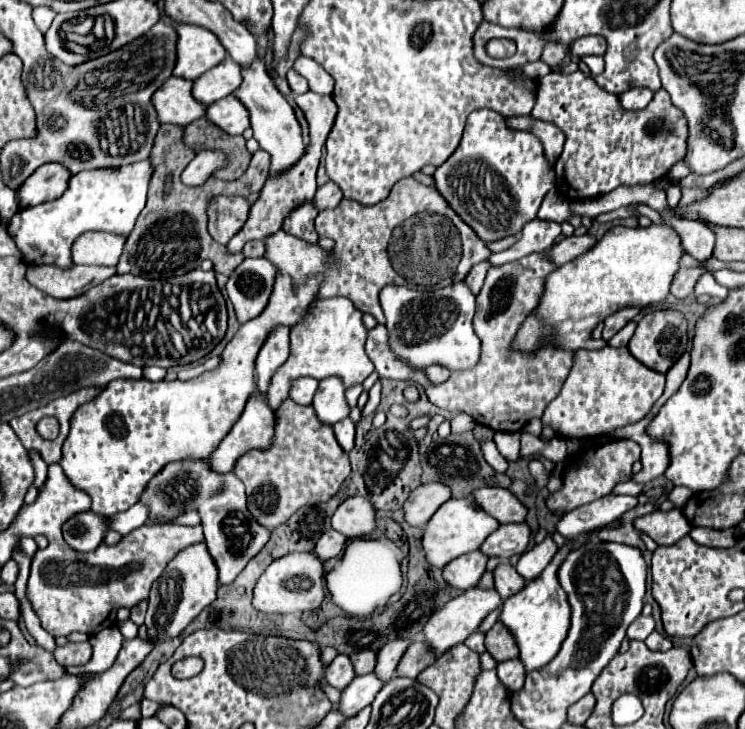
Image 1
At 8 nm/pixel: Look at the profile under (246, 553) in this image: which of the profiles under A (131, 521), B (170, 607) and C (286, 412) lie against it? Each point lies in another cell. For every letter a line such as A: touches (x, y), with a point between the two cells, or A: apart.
A: touches (148, 507)
B: touches (212, 561)
C: touches (246, 503)

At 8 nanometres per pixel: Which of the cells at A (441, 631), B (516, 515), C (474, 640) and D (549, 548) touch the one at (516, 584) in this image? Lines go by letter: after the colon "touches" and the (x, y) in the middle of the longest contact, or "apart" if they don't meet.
A: touches (498, 593)
B: apart
C: apart
D: touches (521, 574)

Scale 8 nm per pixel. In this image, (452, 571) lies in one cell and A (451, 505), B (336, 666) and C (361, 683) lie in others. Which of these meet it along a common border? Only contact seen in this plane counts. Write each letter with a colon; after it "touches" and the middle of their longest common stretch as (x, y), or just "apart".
A: touches (458, 557)
B: apart
C: apart

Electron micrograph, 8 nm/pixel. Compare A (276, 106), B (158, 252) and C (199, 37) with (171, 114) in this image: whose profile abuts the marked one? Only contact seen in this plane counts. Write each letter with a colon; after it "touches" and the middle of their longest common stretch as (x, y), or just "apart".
A: apart
B: touches (172, 123)
C: touches (183, 77)

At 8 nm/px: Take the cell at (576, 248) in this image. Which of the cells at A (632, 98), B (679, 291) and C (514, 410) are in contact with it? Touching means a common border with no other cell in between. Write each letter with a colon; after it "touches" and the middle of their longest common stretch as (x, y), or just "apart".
A: apart
B: apart
C: touches (550, 260)

